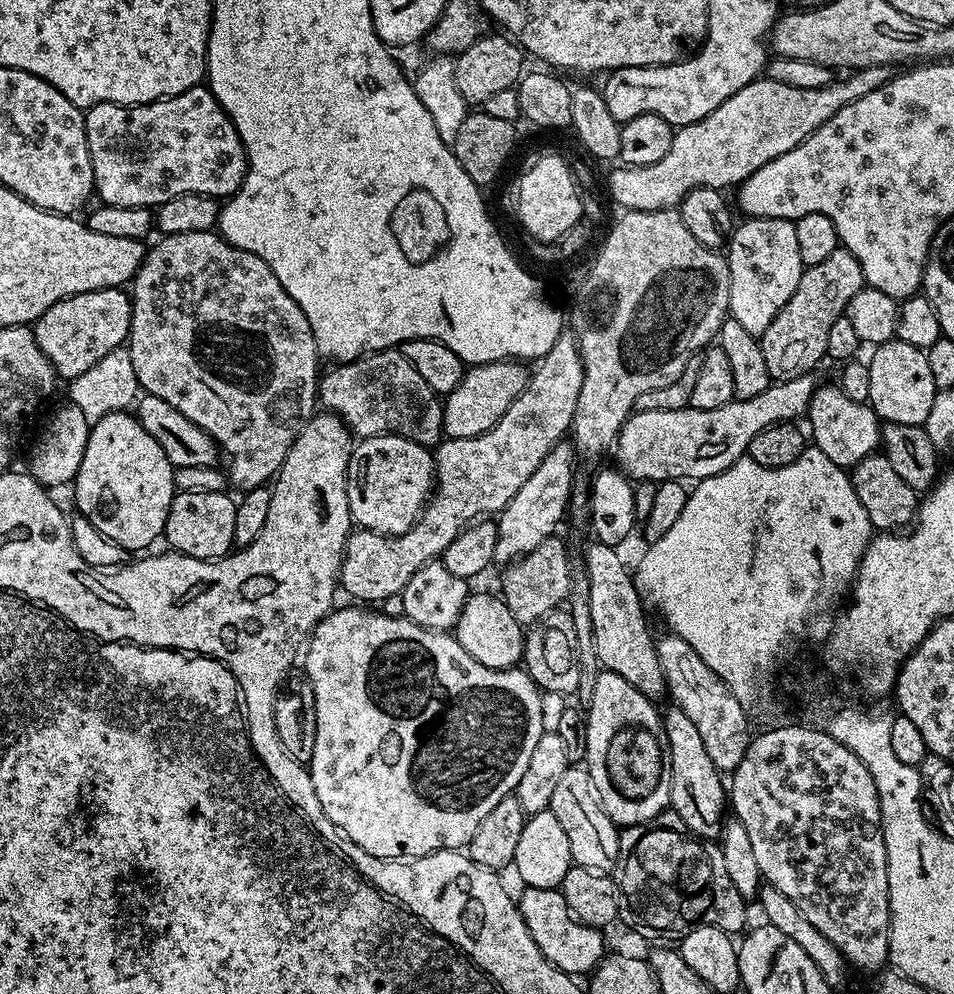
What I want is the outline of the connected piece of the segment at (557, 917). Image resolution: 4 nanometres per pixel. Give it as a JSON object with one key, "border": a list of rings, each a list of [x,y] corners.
{"border":[[[525,887],[523,891],[518,896],[520,913],[526,922],[526,930],[530,930],[530,938],[538,942],[538,950],[542,950],[544,957],[555,968],[561,968],[566,973],[591,973],[606,955],[605,933],[580,923],[566,906],[564,895],[557,889]]]}

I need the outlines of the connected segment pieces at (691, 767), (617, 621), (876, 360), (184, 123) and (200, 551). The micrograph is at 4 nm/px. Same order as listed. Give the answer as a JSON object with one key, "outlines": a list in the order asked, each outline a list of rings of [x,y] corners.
{"outlines":[[[[675,706],[663,709],[664,739],[668,753],[670,770],[670,808],[680,815],[679,823],[691,835],[712,842],[719,837],[720,829],[724,827],[726,819],[726,784],[722,781],[722,774],[710,762],[706,754],[706,745],[694,727],[694,722],[682,714],[682,710]]],[[[592,542],[584,552],[582,568],[588,573],[590,622],[596,659],[603,671],[626,678],[634,690],[656,702],[660,695],[665,695],[668,683],[662,674],[662,662],[658,662],[656,640],[644,617],[645,601],[636,587],[633,573],[616,552],[619,551],[613,545],[599,542]]],[[[893,338],[885,344],[875,345],[873,352],[876,353],[873,354],[872,360],[867,361],[870,374],[868,403],[872,405],[877,416],[884,422],[924,425],[938,391],[934,374],[930,374],[927,351]]],[[[197,86],[177,96],[165,96],[164,99],[155,100],[152,104],[133,104],[131,107],[126,104],[96,104],[84,112],[84,125],[86,126],[86,142],[90,146],[90,160],[94,170],[94,192],[95,195],[101,197],[104,204],[110,206],[152,208],[165,204],[170,198],[191,192],[203,196],[228,198],[233,192],[239,190],[244,175],[248,173],[248,155],[244,153],[244,144],[240,140],[238,130],[233,126],[231,118],[225,114],[224,107],[214,98],[211,88],[207,86]]],[[[177,491],[172,497],[172,505],[166,514],[163,539],[173,552],[199,560],[219,560],[233,551],[234,514],[236,500],[222,492]]]]}

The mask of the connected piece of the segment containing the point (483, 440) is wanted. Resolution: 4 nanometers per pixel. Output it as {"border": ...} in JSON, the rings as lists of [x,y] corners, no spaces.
{"border":[[[560,335],[554,346],[535,361],[522,394],[514,398],[510,410],[498,418],[493,428],[474,438],[444,438],[435,445],[434,491],[413,528],[401,536],[353,531],[344,547],[339,587],[343,591],[345,588],[356,602],[381,602],[398,595],[417,570],[422,570],[429,560],[443,557],[446,546],[460,532],[481,518],[500,513],[522,490],[526,478],[538,470],[542,458],[569,435],[583,377],[584,363],[575,336]]]}

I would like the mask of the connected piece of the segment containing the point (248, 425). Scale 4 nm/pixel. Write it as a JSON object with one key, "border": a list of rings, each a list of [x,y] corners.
{"border":[[[219,231],[161,235],[159,239],[153,248],[151,245],[147,249],[142,266],[130,281],[132,321],[126,347],[130,354],[130,362],[134,362],[136,383],[145,393],[157,395],[158,398],[174,406],[175,410],[184,414],[190,422],[197,424],[216,441],[223,455],[225,457],[228,455],[226,472],[233,489],[236,487],[240,488],[239,490],[247,490],[267,485],[284,465],[290,446],[318,408],[318,371],[316,372],[318,353],[314,334],[310,330],[310,322],[306,314],[302,314],[298,302],[294,302],[294,298],[286,294],[282,282],[274,278],[274,270],[270,270],[270,266],[266,266],[266,262],[258,258],[258,254],[250,254],[225,240]]]}

